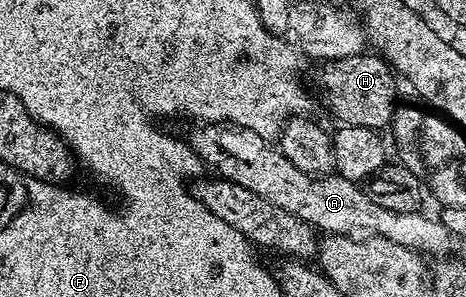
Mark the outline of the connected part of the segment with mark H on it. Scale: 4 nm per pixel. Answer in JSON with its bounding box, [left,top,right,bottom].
[317,53,399,129]

